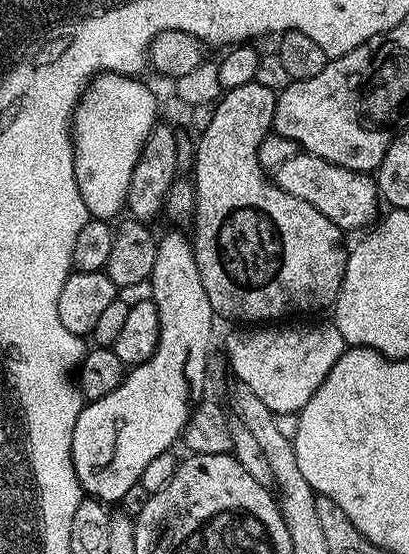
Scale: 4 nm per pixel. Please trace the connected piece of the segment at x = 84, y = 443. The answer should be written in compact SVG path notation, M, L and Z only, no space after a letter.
M167 233L155 242L153 271L149 278L151 293L149 300L157 307L159 316L159 338L153 355L147 361L134 366L124 376L122 383L109 395L96 401L87 401L77 415L77 423L71 436L71 458L79 487L88 498L104 503L119 501L131 488L139 485L145 467L157 455L170 453L183 436L187 421L193 412L191 388L203 381L207 373L207 352L211 349L211 324L217 321L217 315L201 287L200 272L197 271L197 259L193 241L183 233Z

